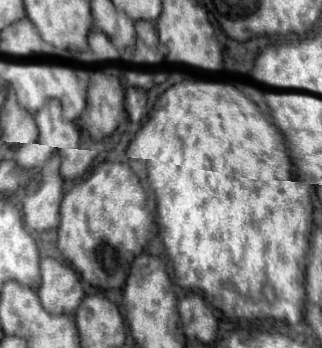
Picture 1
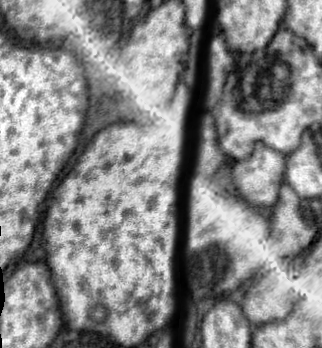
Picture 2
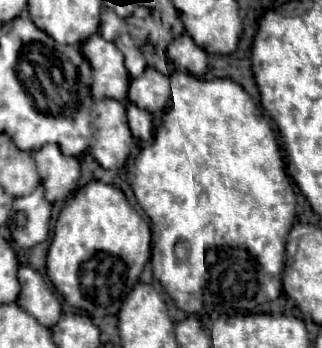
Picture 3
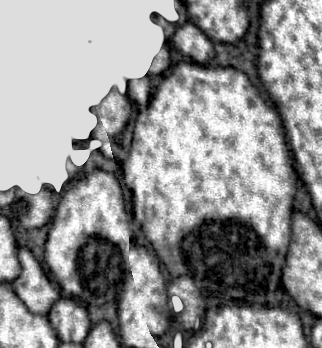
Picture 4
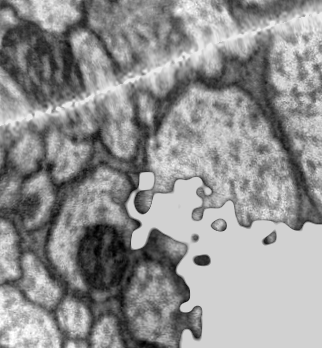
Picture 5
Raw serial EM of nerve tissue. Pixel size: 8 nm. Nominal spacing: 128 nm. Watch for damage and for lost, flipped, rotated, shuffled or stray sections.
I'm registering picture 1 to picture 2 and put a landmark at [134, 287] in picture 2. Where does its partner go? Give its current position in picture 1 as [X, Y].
[232, 256]

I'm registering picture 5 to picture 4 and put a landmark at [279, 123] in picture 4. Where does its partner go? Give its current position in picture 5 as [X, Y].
[282, 136]

